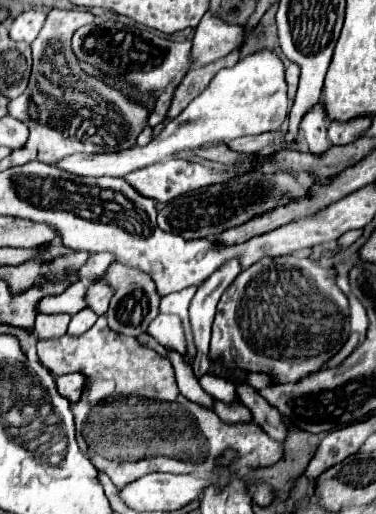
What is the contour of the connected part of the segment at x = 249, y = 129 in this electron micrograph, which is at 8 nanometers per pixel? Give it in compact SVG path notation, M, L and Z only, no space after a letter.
M263 50L239 60L231 68L223 68L211 84L173 120L165 124L161 134L147 146L135 146L113 154L71 154L53 166L77 176L125 176L137 168L167 162L175 152L205 146L207 142L225 142L239 136L257 136L279 130L289 114L285 68L273 50Z

